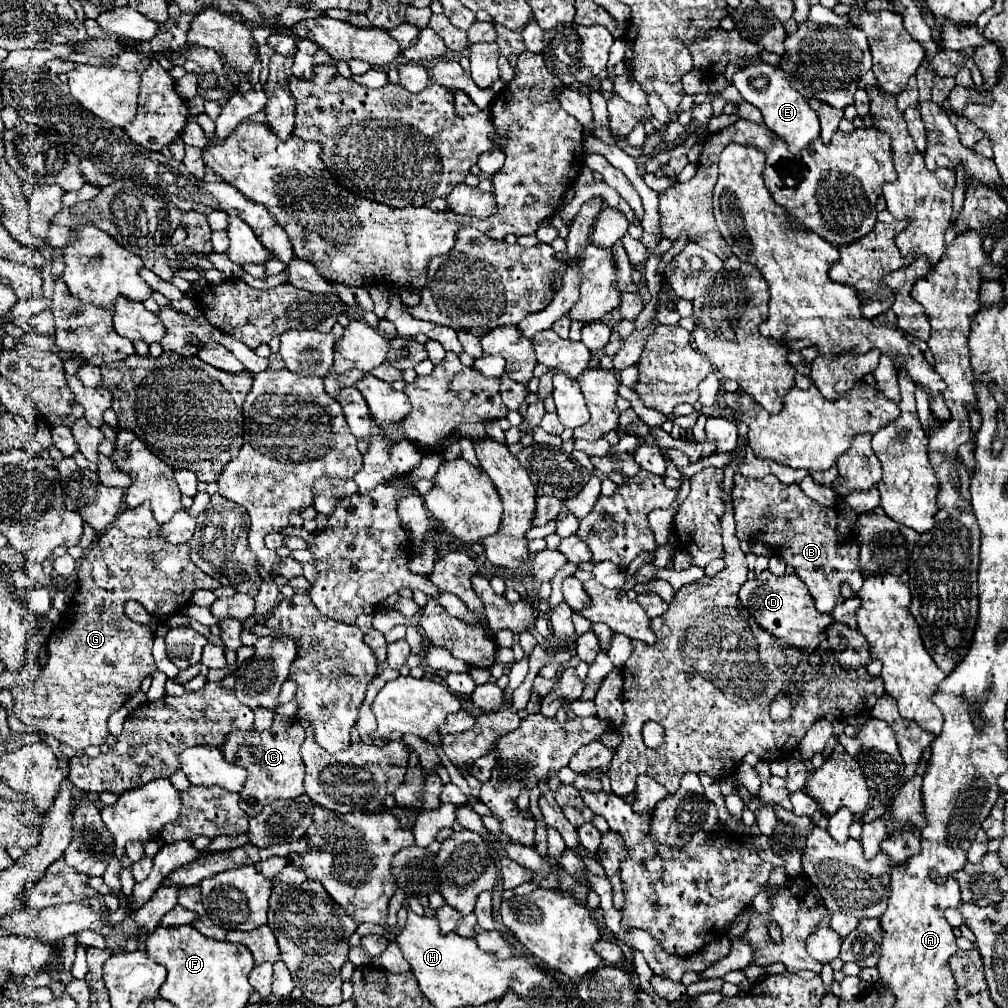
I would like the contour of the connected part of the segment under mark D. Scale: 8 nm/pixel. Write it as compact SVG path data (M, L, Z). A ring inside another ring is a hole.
M764 570L740 586L738 598L762 628L800 650L814 650L820 642L824 642L826 628L834 622L832 614L820 614L814 608L814 598L798 574L774 576L770 570Z

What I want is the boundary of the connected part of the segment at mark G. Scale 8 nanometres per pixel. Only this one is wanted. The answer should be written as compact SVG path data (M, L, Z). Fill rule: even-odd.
M140 504L138 508L132 508L132 510L128 508L128 510L120 512L120 514L114 518L114 522L110 524L110 528L108 528L102 536L98 536L96 544L84 554L84 560L80 562L80 570L78 570L78 592L76 592L74 598L70 600L70 606L68 606L66 612L62 614L62 620L54 626L54 630L52 630L52 634L50 634L50 638L48 638L48 662L46 662L46 666L42 666L40 678L38 678L34 684L30 684L30 686L12 688L12 690L10 690L10 692L12 692L12 698L14 698L14 712L16 712L18 718L20 718L26 726L30 726L32 730L42 732L42 734L46 734L46 736L52 736L52 738L56 738L56 740L60 740L60 742L66 742L66 744L72 746L74 750L84 750L84 748L88 748L88 746L102 746L102 744L106 742L106 738L110 736L110 732L108 732L108 718L110 718L110 714L116 712L126 700L130 700L130 698L140 690L140 682L142 682L146 676L152 676L152 674L156 672L156 664L154 664L154 658L152 658L154 632L152 632L152 628L150 628L148 624L132 622L132 620L126 616L126 612L124 612L124 604L126 604L128 600L136 600L136 602L144 604L144 608L146 608L153 618L157 617L157 619L164 621L176 612L180 612L180 610L192 600L192 594L194 594L196 588L210 588L210 590L216 590L218 586L220 586L220 584L218 584L212 576L204 574L204 572L190 560L188 543L179 545L170 544L170 542L160 534L160 526L158 526L158 522L154 522L154 518L152 518L150 504ZM162 608L164 608L164 614L158 614L159 610Z

